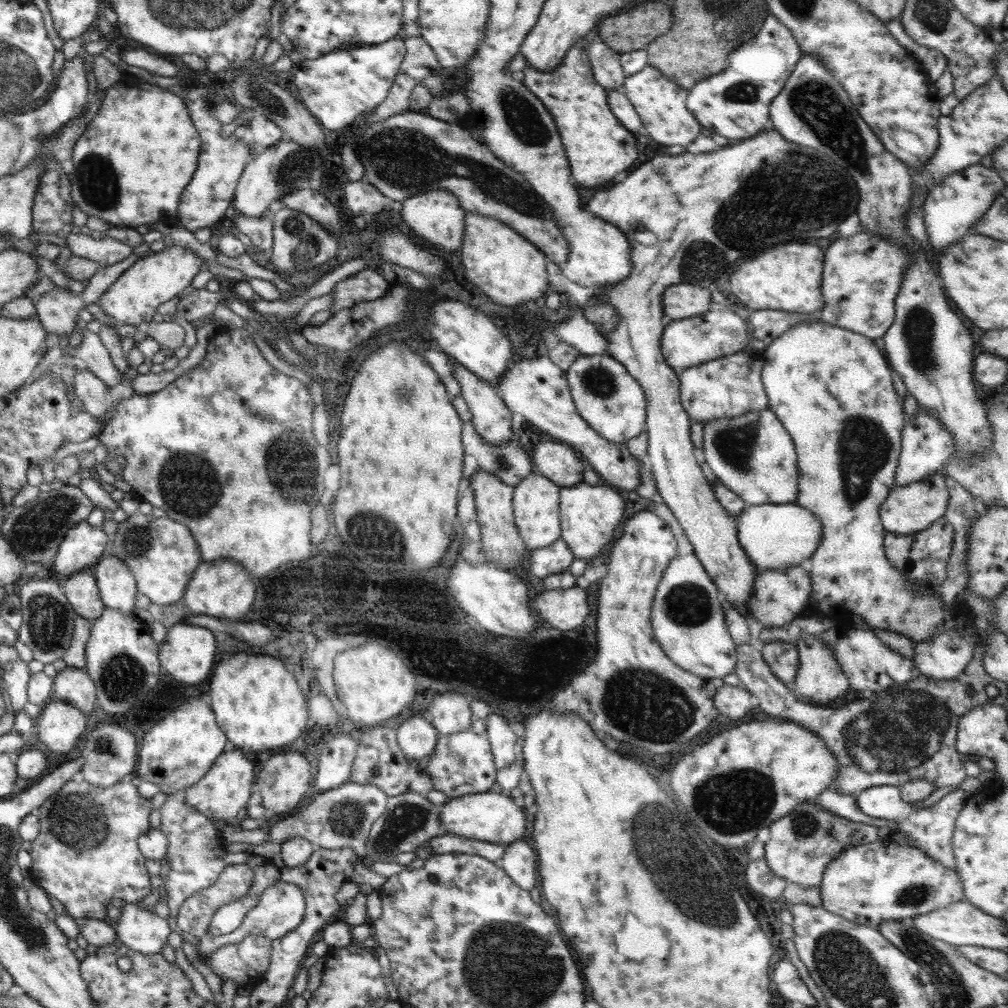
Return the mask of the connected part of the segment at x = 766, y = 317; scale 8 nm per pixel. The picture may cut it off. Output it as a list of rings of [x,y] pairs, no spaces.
[[[754,310],[745,312],[745,317],[754,328],[753,338],[762,346],[769,345],[775,338],[786,332],[791,326],[804,322],[806,316],[776,310]]]

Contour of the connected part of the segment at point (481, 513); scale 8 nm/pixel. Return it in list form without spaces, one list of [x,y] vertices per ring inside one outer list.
[[[480,468],[471,476],[469,486],[471,486],[475,498],[477,520],[480,524],[480,544],[486,561],[495,564],[506,572],[508,572],[506,570],[508,566],[502,566],[502,564],[516,564],[520,560],[527,561],[529,551],[524,545],[514,521],[514,487],[502,482],[494,476],[494,473],[490,474],[490,472]]]

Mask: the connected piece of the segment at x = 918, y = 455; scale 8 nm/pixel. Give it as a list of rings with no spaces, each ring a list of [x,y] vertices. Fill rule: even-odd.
[[[920,405],[919,411],[912,418],[907,418],[907,423],[902,429],[901,453],[895,470],[895,484],[904,486],[939,472],[952,460],[955,451],[953,434],[941,424],[934,412]]]

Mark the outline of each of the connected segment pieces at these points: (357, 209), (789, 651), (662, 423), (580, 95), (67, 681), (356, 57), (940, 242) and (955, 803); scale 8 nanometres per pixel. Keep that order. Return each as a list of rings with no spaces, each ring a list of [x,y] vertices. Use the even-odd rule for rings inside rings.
[[[365,180],[349,181],[345,188],[346,204],[354,214],[378,214],[384,210],[384,195]]]
[[[780,639],[772,643],[766,643],[761,652],[766,665],[770,667],[772,674],[783,683],[792,682],[798,670],[798,652],[793,643],[780,642]]]
[[[775,128],[761,130],[752,138],[701,152],[704,154],[679,154],[672,158],[654,156],[654,166],[652,160],[648,160],[616,186],[593,194],[585,204],[585,208],[594,216],[613,224],[624,234],[631,246],[633,262],[631,273],[624,280],[608,285],[606,295],[596,295],[594,298],[601,303],[608,301],[615,308],[619,321],[612,333],[602,335],[610,342],[610,355],[626,367],[630,376],[644,390],[647,400],[645,430],[648,432],[646,461],[654,476],[657,492],[664,498],[694,548],[696,558],[725,600],[735,607],[738,603],[743,604],[747,609],[746,614],[751,616],[747,600],[754,594],[758,569],[750,563],[737,540],[736,524],[742,513],[728,515],[694,457],[694,446],[690,439],[691,420],[680,400],[679,378],[677,372],[666,364],[661,351],[661,338],[668,321],[663,310],[663,292],[673,284],[704,287],[718,280],[722,274],[732,274],[742,262],[748,262],[752,256],[758,256],[778,244],[830,236],[832,232],[837,232],[838,225],[844,222],[846,216],[855,212],[859,190],[846,170],[816,150],[788,142]],[[644,231],[656,234],[656,243],[645,246],[634,239],[636,232]]]
[[[570,48],[556,69],[542,73],[527,67],[523,75],[522,83],[544,104],[554,119],[570,160],[572,176],[576,178],[575,184],[594,188],[598,182],[601,184],[614,179],[618,172],[636,162],[636,140],[610,110],[607,90],[593,78],[587,52]]]
[[[65,667],[53,678],[55,700],[64,701],[78,707],[85,714],[90,714],[98,705],[96,688],[84,669]]]
[[[403,38],[387,40],[378,45],[361,45],[351,49],[342,49],[323,55],[321,58],[308,59],[305,62],[296,61],[290,74],[290,79],[298,87],[298,96],[303,106],[314,115],[327,133],[344,126],[349,127],[356,116],[363,112],[374,110],[386,99],[390,87],[394,84],[400,66],[404,61],[406,48]]]
[[[982,163],[967,167],[934,183],[921,208],[929,242],[935,252],[940,254],[962,235],[970,232],[973,224],[991,208],[994,199],[1006,185],[994,170],[986,168]]]
[[[882,785],[867,788],[856,798],[857,805],[864,814],[874,818],[882,818],[882,820],[892,820],[898,825],[896,832],[910,838],[912,846],[919,848],[946,868],[955,868],[956,859],[952,842],[955,822],[969,796],[969,792],[959,789],[946,794],[939,802],[930,807],[915,809],[914,803],[902,801],[898,786]]]

